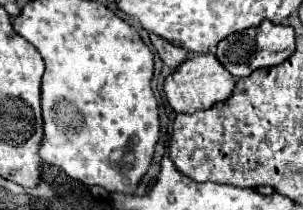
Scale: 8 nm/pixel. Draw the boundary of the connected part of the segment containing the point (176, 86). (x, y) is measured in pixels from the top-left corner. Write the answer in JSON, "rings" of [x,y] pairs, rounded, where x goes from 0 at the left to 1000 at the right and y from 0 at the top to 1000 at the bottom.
{"rings":[[[673,252],[634,281],[614,281],[568,357],[541,386],[541,433],[561,510],[581,538],[640,538],[660,519],[693,519],[706,490],[746,481],[772,433],[779,376],[752,357],[752,338],[726,310],[726,290],[700,252]]]}

